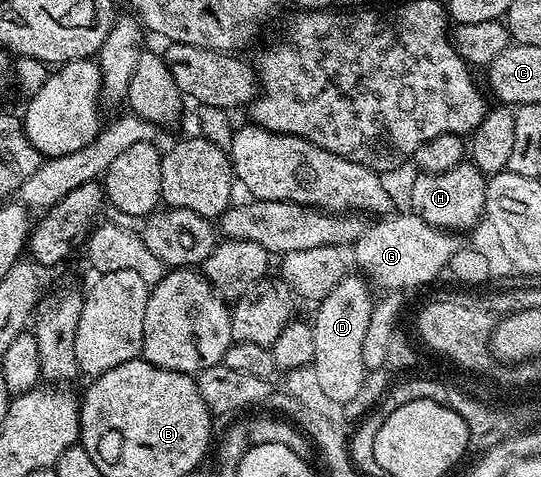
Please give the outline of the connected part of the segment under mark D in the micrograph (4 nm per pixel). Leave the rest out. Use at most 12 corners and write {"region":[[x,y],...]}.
{"region":[[344,275],[313,319],[313,366],[341,405],[367,376],[365,330],[377,301]]}

